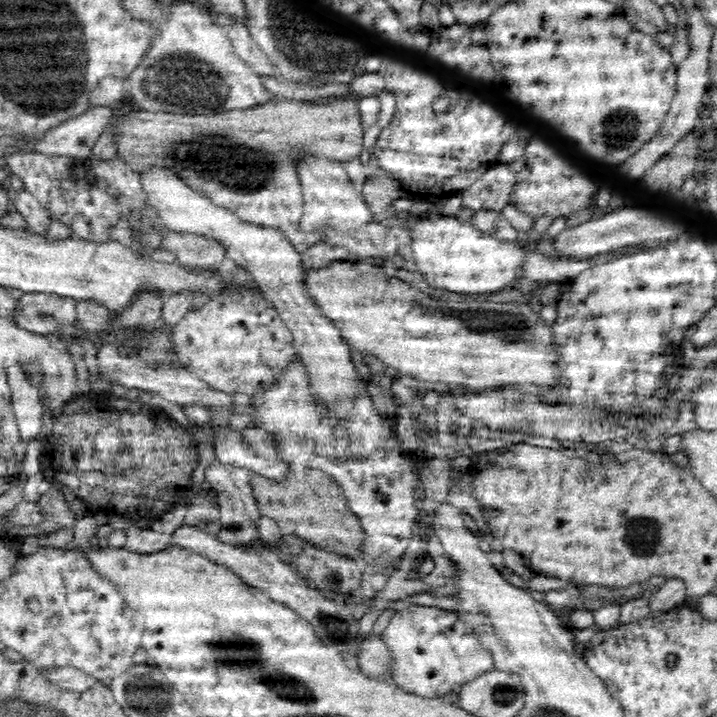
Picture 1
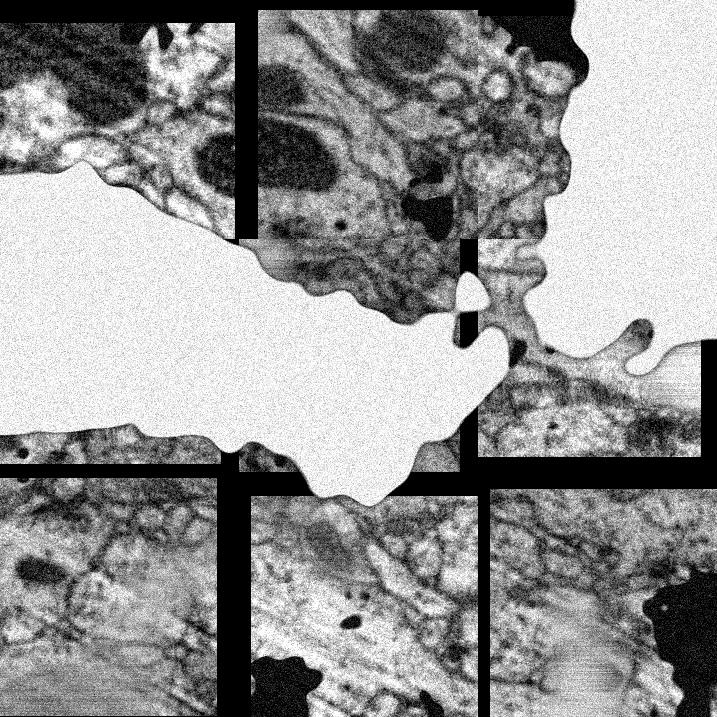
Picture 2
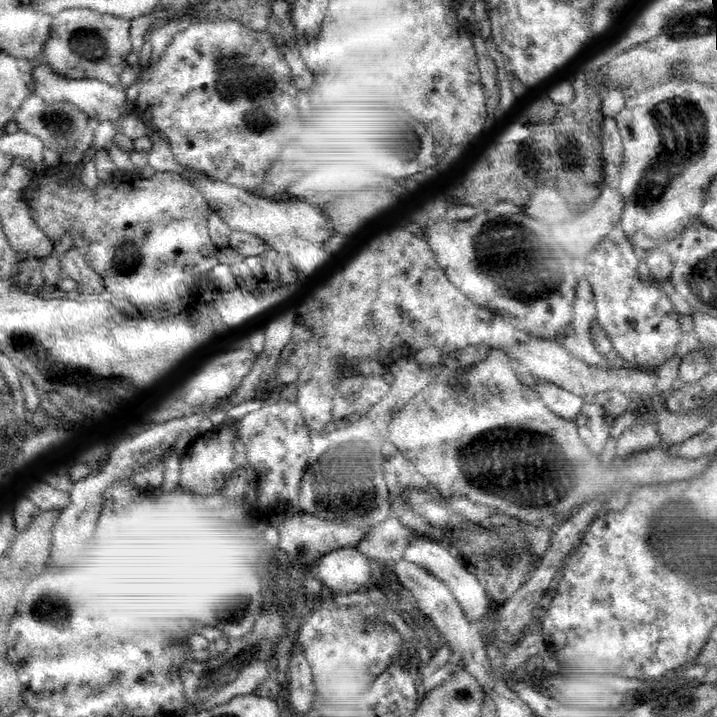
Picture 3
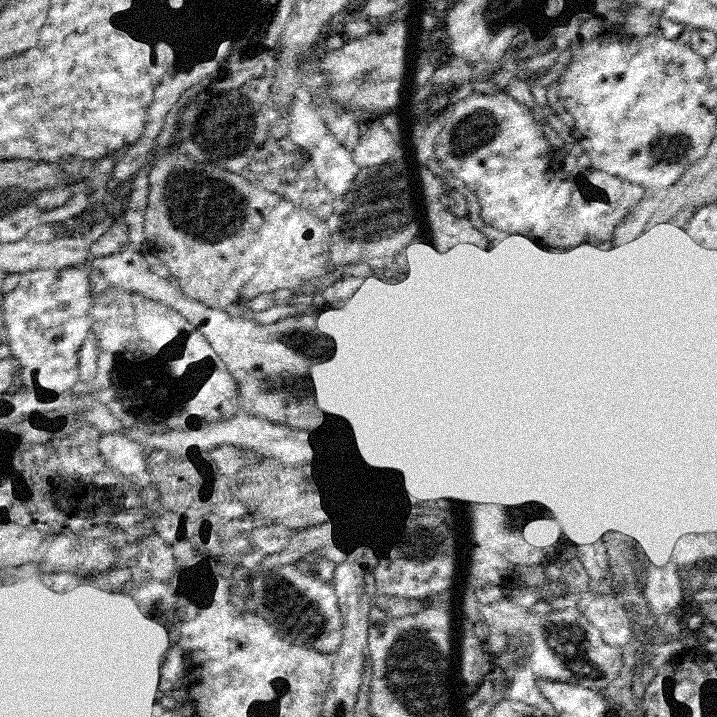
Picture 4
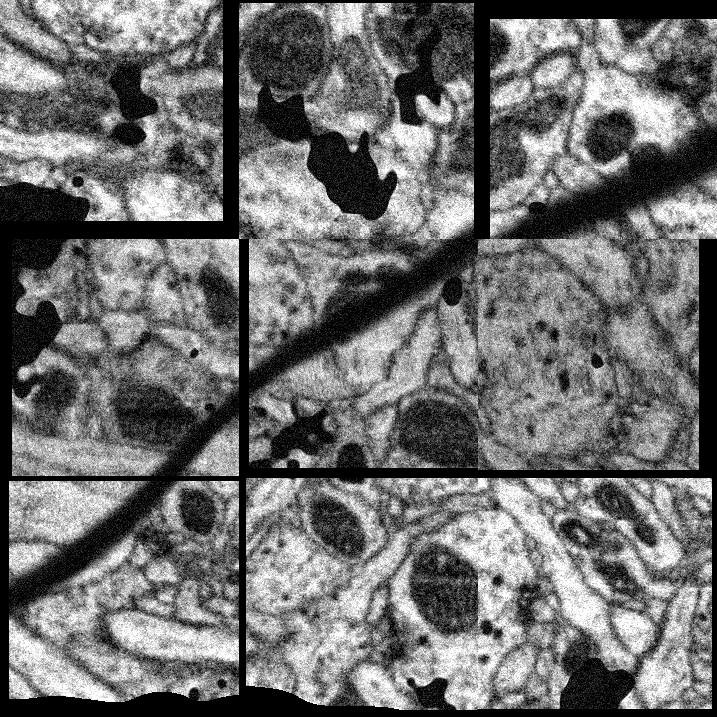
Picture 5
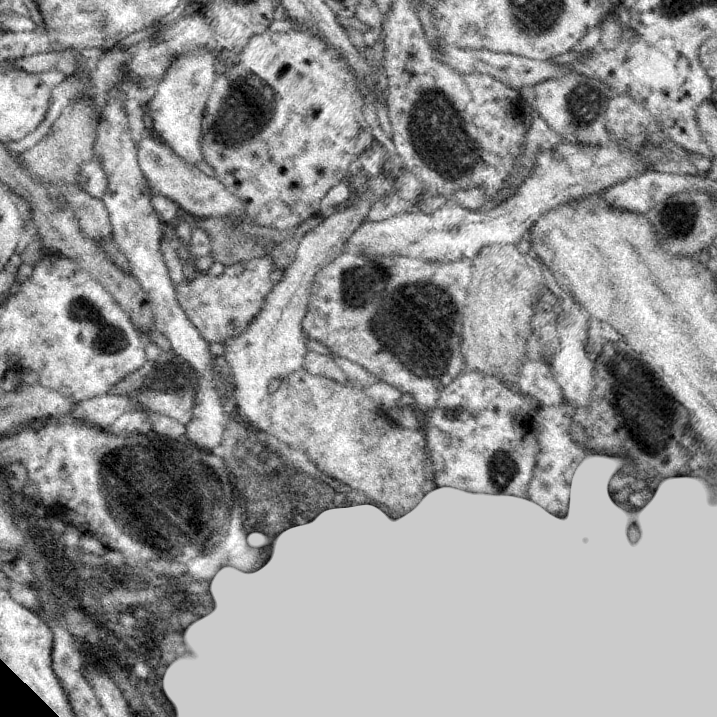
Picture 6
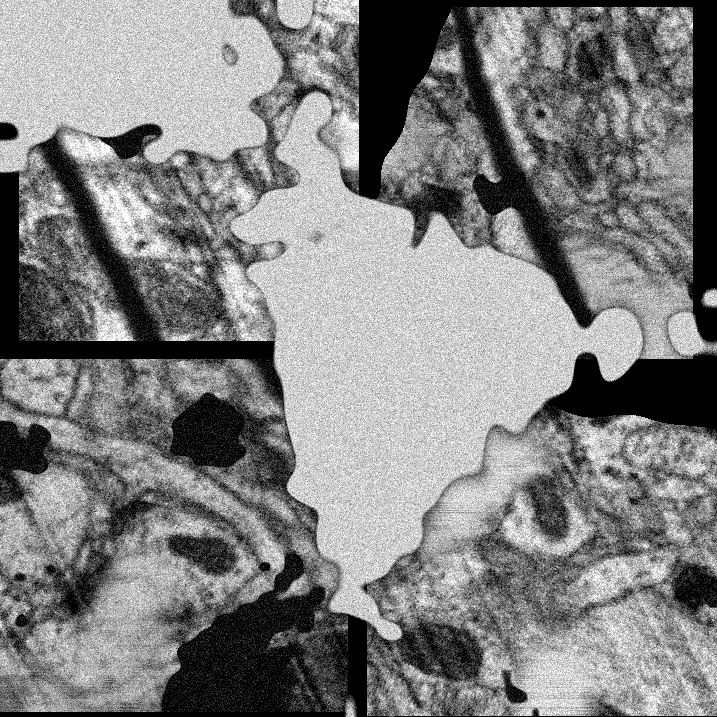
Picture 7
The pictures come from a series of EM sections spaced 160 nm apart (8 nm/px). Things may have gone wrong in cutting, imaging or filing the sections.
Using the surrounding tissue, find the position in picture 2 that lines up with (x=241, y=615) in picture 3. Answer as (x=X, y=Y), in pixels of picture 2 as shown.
(x=527, y=65)

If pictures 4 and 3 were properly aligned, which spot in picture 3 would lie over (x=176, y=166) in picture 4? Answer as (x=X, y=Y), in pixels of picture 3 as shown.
(x=555, y=499)

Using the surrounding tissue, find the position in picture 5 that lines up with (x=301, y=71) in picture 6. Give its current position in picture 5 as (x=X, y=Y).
(x=561, y=394)

